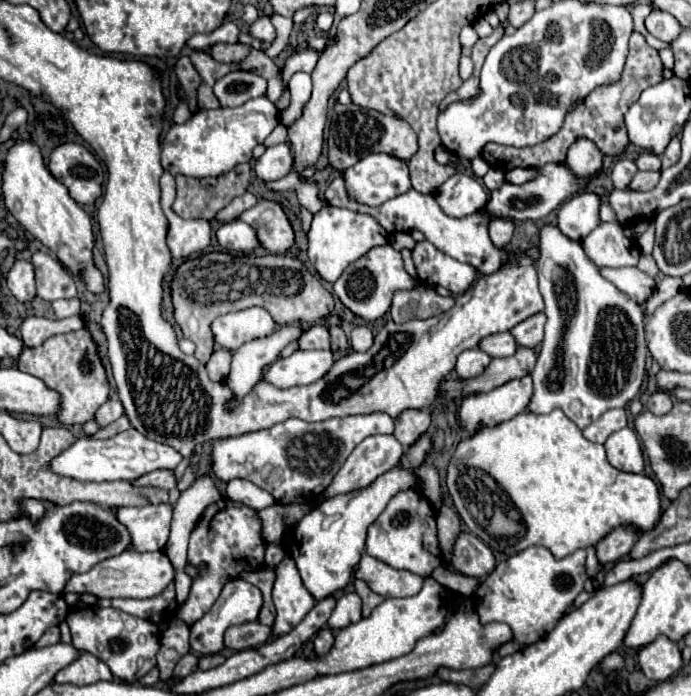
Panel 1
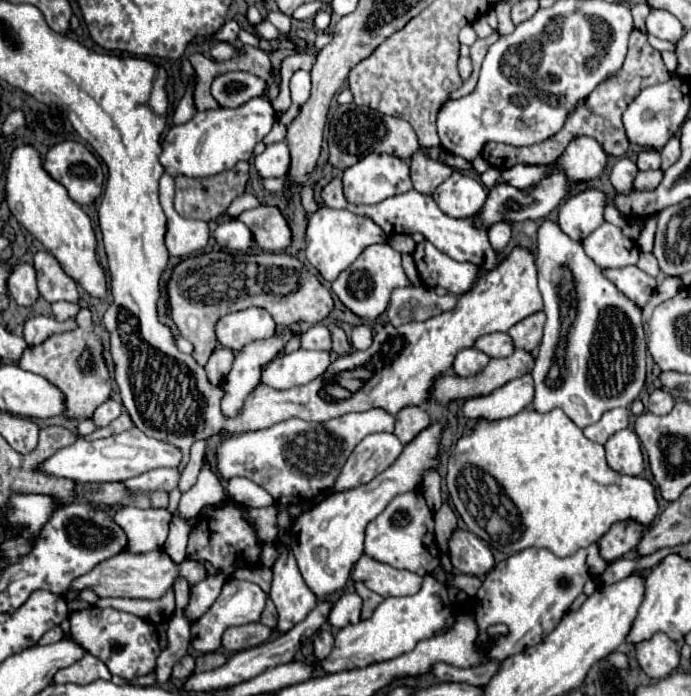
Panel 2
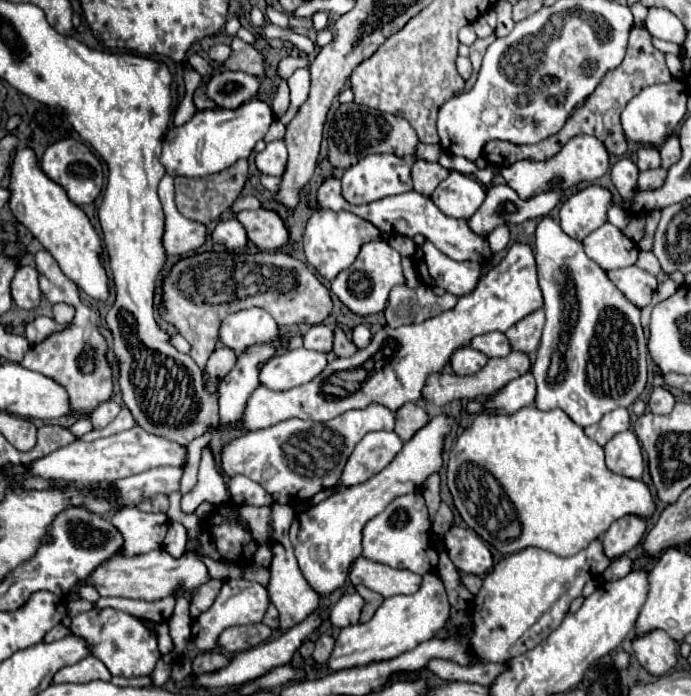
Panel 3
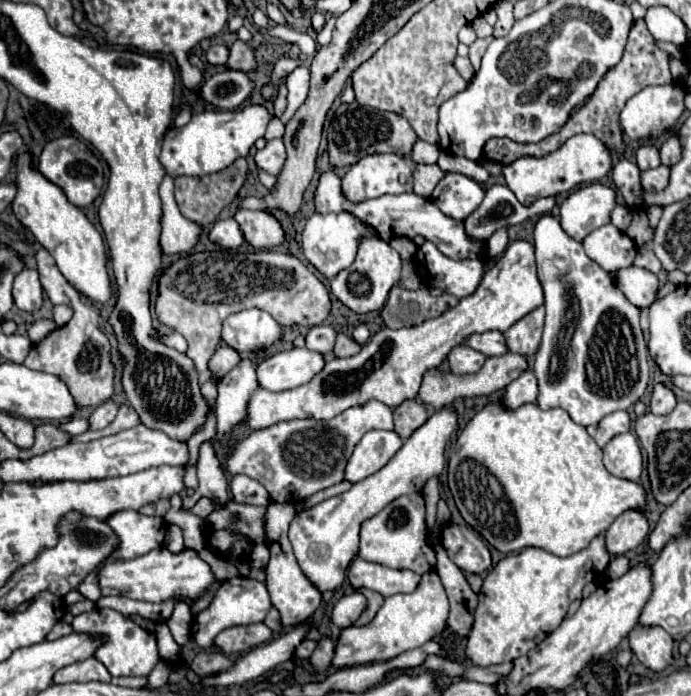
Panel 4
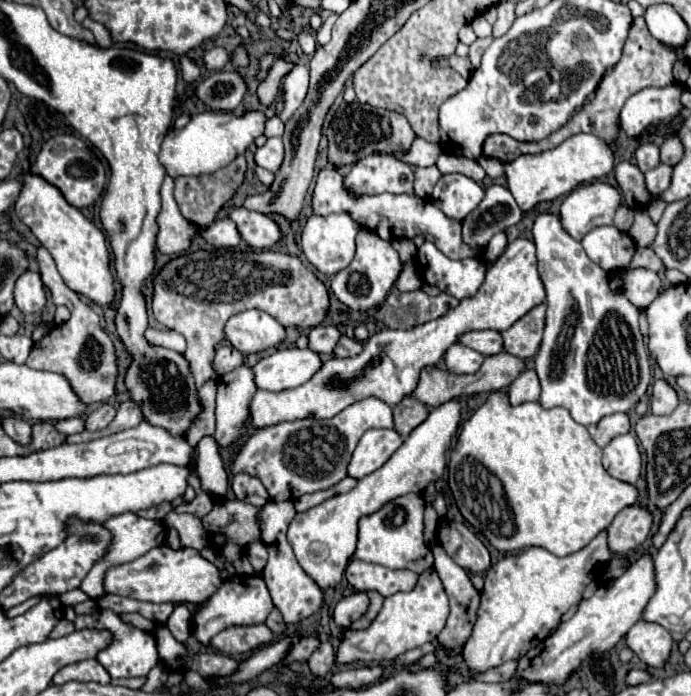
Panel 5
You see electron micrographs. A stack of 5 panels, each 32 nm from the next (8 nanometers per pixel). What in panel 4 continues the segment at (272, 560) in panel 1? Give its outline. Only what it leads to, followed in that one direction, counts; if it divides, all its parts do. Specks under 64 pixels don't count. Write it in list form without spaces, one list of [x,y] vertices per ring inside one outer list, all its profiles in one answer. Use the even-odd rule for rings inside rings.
[[[254,544],[254,550],[250,554],[254,568],[266,568],[268,566],[268,544]]]

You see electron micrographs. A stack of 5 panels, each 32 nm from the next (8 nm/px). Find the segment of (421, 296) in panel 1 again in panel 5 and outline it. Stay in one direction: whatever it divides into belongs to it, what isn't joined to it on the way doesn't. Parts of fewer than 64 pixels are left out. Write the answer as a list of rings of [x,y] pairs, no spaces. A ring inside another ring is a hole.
[[[394,288],[376,310],[376,318],[388,328],[414,328],[444,316],[448,310],[456,308],[456,304],[456,298],[444,292],[438,296],[428,296],[424,290],[400,292]]]

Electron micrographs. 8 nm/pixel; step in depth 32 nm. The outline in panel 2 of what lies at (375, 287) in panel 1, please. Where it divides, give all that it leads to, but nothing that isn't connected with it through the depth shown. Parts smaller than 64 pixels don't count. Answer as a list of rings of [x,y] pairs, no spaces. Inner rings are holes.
[[[390,244],[368,246],[360,254],[360,258],[332,282],[332,290],[340,298],[340,302],[346,308],[350,308],[356,316],[366,318],[366,320],[374,320],[380,314],[384,314],[390,304],[392,290],[406,288],[406,286],[410,286],[410,280],[402,268],[400,252],[396,252]]]

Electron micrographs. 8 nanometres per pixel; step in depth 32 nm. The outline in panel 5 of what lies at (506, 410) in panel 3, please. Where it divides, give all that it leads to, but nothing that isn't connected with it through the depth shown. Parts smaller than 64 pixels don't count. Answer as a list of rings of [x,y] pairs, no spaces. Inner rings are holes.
[[[524,370],[510,386],[508,386],[508,398],[510,404],[524,404],[524,402],[536,402],[540,396],[540,382],[534,370]]]

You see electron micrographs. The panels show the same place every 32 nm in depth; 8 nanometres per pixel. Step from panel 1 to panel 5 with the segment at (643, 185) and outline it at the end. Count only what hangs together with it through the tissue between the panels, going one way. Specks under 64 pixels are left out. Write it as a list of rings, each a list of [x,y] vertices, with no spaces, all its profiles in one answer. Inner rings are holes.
[[[660,164],[654,170],[648,170],[644,174],[644,182],[646,182],[648,192],[650,194],[664,192],[670,186],[670,176],[672,176],[672,166],[666,166],[666,164]]]

